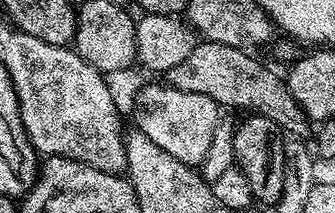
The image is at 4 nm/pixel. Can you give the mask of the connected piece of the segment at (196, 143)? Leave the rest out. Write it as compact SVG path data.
M167 83L142 86L136 93L132 113L136 116L135 128L144 132L168 155L193 167L199 167L206 159L206 151L210 151L210 143L214 140L214 127L222 119L221 110L206 95L180 91Z

